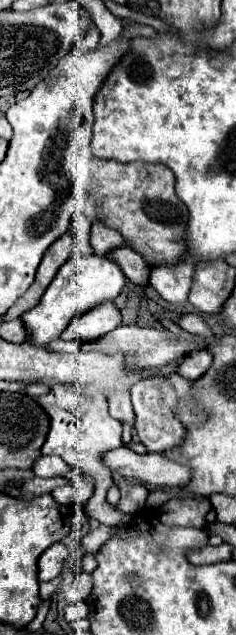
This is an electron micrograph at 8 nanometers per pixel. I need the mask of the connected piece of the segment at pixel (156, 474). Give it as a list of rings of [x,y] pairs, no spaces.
[[[121,446],[103,454],[103,464],[121,478],[137,480],[149,486],[183,486],[189,482],[189,468],[157,454],[135,454],[133,450]]]

